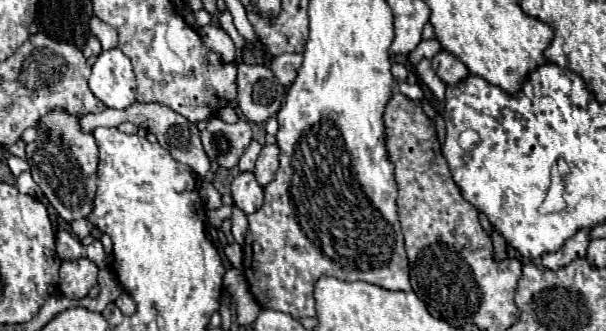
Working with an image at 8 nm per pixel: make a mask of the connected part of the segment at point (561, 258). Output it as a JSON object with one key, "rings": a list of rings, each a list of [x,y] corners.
{"rings":[[[580,230],[578,234],[574,234],[570,240],[566,240],[566,244],[552,254],[544,254],[540,268],[544,270],[558,270],[568,266],[570,262],[584,258],[586,256],[586,248],[588,248],[588,230]]]}

